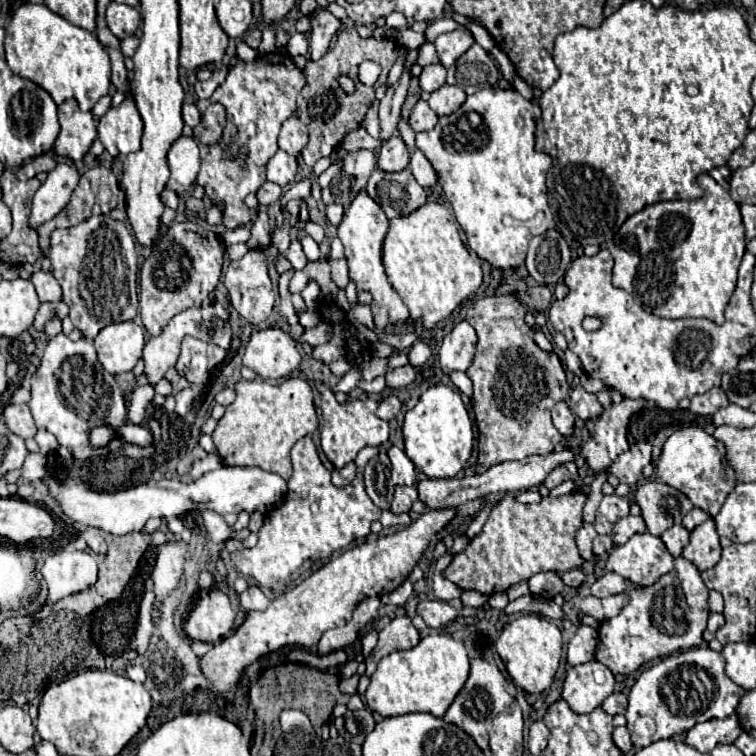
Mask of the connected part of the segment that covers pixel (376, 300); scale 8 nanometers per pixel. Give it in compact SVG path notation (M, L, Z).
M365 190L355 196L351 206L345 210L343 222L337 228L337 236L345 248L345 258L349 264L351 282L355 282L357 290L365 290L373 296L371 314L373 314L375 328L385 328L385 326L391 326L395 322L405 322L409 318L407 306L403 304L399 294L389 284L389 280L385 276L385 268L381 264L381 244L383 244L383 238L387 234L387 228L389 228L389 220L385 216L385 212L381 210L381 206L377 206L375 200L369 198L369 194Z

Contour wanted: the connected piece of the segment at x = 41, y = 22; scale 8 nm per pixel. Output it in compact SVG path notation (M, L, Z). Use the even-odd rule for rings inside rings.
M23 4L9 20L5 28L5 54L9 68L39 84L51 94L55 104L75 98L79 110L91 110L111 86L109 54L99 44L97 36L67 22L59 14L51 12L45 4Z

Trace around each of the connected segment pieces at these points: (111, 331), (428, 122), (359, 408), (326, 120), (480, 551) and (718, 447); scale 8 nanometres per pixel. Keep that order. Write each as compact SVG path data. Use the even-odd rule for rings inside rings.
M133 320L109 324L95 336L97 360L111 374L125 374L135 368L145 346L145 328Z
M419 100L409 116L409 124L415 132L425 132L431 130L437 124L437 114L429 108L429 104L425 100Z
M331 389L326 390L321 398L321 448L329 462L335 468L343 468L345 464L353 462L357 452L365 446L381 446L389 438L389 424L377 418L373 412L377 410L377 402L373 398L357 398L339 404Z
M343 28L339 32L339 36L337 36L337 42L329 48L329 52L323 58L319 58L317 62L313 62L313 60L307 62L307 68L303 70L305 78L307 78L307 84L297 96L297 112L295 112L297 118L303 120L303 124L307 124L307 128L309 128L309 144L301 152L301 156L303 156L307 166L313 166L319 158L329 156L333 150L337 150L341 146L343 138L349 132L353 132L353 130L357 130L361 126L369 106L373 104L375 86L359 84L359 78L357 78L359 64L363 60L373 60L373 62L381 64L381 68L383 68L381 84L385 84L387 72L397 60L397 44L395 44L395 40L391 40L391 38L383 38L383 40L361 38L355 28ZM339 74L349 74L355 80L355 84L357 84L357 92L355 94L347 96L339 88L339 84L337 84L337 76Z
M571 492L567 496L543 498L539 504L521 504L515 496L503 496L489 512L489 518L477 538L469 546L455 554L443 576L457 584L461 590L475 590L491 596L493 592L505 592L509 586L529 580L537 572L553 570L563 574L573 568L581 568L583 558L575 544L575 532L583 524L583 492Z
M697 426L679 428L667 438L661 458L655 466L655 474L663 484L683 492L697 508L709 512L711 516L721 510L725 498L735 488L735 470L727 464L725 446Z

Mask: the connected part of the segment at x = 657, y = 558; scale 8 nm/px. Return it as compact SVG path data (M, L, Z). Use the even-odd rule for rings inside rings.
M643 532L613 548L607 560L607 570L621 574L637 586L651 586L663 574L673 570L673 556L667 552L659 536Z

